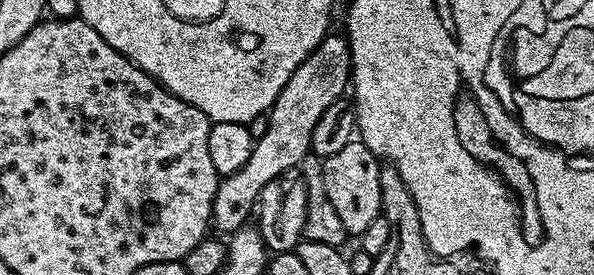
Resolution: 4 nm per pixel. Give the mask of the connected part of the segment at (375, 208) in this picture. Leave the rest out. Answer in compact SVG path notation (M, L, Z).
M358 139L345 143L345 147L337 151L337 155L323 158L325 191L349 235L363 233L365 227L373 223L373 219L381 216L380 168L379 158L375 157L373 151L369 151L369 147L365 147L365 143Z

